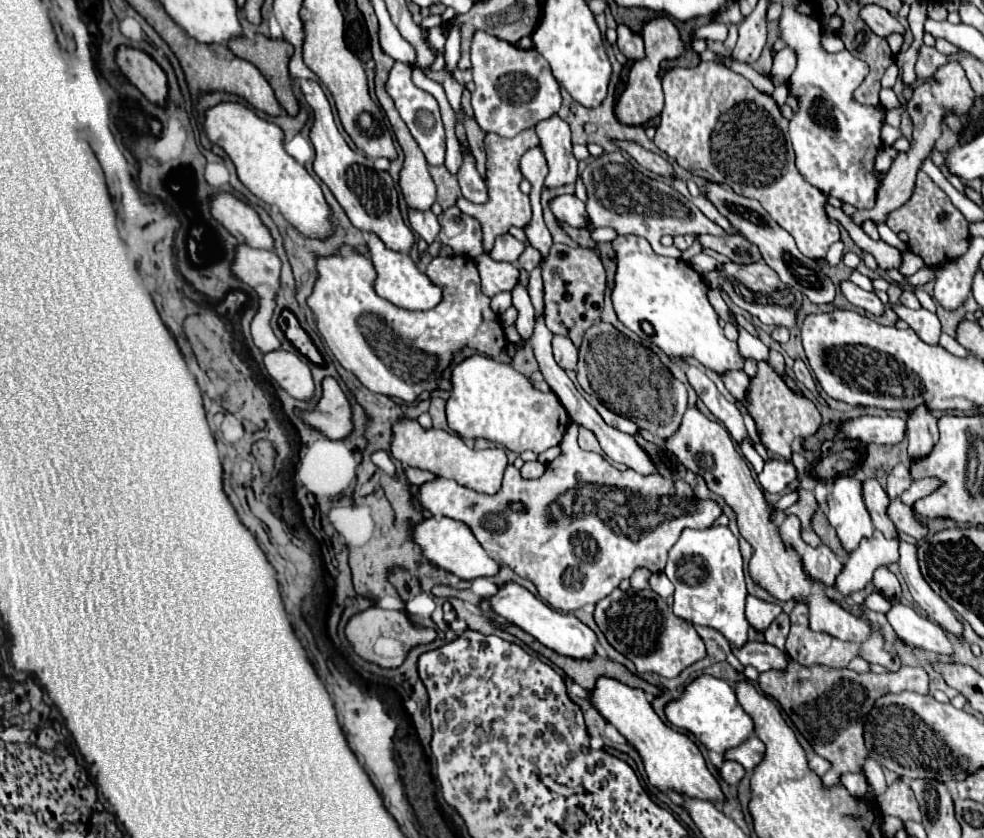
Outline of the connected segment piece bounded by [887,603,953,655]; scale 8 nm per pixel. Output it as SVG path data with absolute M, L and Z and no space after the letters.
M895 603L887 613L887 619L899 639L905 643L933 651L937 655L953 655L953 645L947 639L945 631L937 623L931 623L927 617L915 613L911 607Z

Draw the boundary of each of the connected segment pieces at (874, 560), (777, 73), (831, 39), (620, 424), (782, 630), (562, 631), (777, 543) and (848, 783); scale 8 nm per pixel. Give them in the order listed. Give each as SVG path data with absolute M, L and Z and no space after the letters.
M873 531L871 539L863 539L863 543L849 553L849 561L835 583L837 591L845 597L869 585L877 567L895 563L899 559L897 547L899 543L895 539L885 539L879 531Z
M789 47L775 53L773 65L771 65L771 81L773 81L773 85L787 85L791 73L795 69L795 63L797 63L795 53Z
M825 33L825 35L823 35L823 47L825 47L827 51L831 51L831 53L845 49L845 47L843 47L843 41L841 41L835 33Z
M593 399L593 407L599 411L599 415L605 419L607 425L611 425L611 427L623 431L623 433L629 433L629 435L639 433L635 421L631 421L631 419L627 419L627 417L623 417L623 415L615 415L615 413L609 411L607 407L603 407L603 403L599 403L599 399Z
M781 613L781 615L777 615L777 617L773 619L773 623L767 627L767 631L765 631L765 641L771 643L771 645L775 645L775 647L779 647L779 649L783 649L783 647L785 647L785 637L787 637L787 633L789 633L789 617L787 617L787 613Z
M505 583L503 587L499 587L497 595L485 603L491 605L491 609L499 615L501 621L521 627L523 631L533 635L539 643L557 651L559 655L573 657L573 659L593 659L593 655L595 655L597 635L593 629L589 629L573 613L563 613L563 611L551 609L547 603L543 603L541 599L537 599L533 593L529 593L525 587L521 587L517 583Z
M687 407L685 415L683 415L683 423L675 431L675 435L671 435L671 439L665 439L665 445L671 453L677 455L677 459L687 469L703 475L707 481L707 487L713 493L721 495L725 499L725 503L737 513L737 525L739 525L741 535L755 549L751 563L749 563L749 571L751 571L751 577L761 587L765 587L773 597L777 597L781 601L787 601L787 599L803 601L809 607L809 623L811 623L813 631L823 631L823 633L829 633L843 641L857 641L857 643L865 641L865 637L869 635L869 623L865 619L853 617L849 611L831 603L833 593L827 591L823 583L811 581L803 573L797 553L793 549L783 547L779 533L777 533L777 525L773 525L769 521L771 509L763 497L763 491L753 481L745 459L739 455L731 435L727 433L727 429L721 423L709 421L697 407Z
M843 773L839 779L841 779L841 783L847 787L847 791L853 797L865 797L865 793L867 793L867 779L865 779L863 773Z

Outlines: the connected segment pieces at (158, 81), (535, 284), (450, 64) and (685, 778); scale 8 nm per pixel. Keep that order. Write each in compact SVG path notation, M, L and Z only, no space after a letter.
M119 47L117 65L129 83L133 83L151 103L161 107L167 105L167 75L147 53Z
M541 265L535 267L535 271L529 273L529 295L535 307L535 315L543 313L543 277L541 277Z
M457 25L452 26L448 31L448 37L445 43L445 65L449 71L455 69L457 61L461 55L461 33Z
M601 677L601 679L597 679L595 691L591 693L591 701L595 703L597 711L609 723L613 723L617 727L617 731L639 751L653 787L657 787L659 791L671 791L671 793L677 793L677 795L689 797L689 799L725 803L721 785L707 769L707 763L705 763L699 747L695 745L695 741L689 735L665 725L659 719L659 715L653 711L645 691L633 689L615 679L609 679L609 677Z

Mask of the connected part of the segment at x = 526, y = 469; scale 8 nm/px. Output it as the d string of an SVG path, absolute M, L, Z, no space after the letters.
M535 461L535 463L525 463L525 465L521 467L521 475L523 475L525 479L535 479L535 477L543 475L543 471L545 471L545 465L541 465L539 461Z

